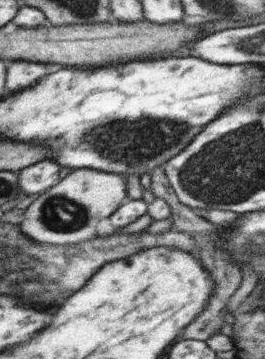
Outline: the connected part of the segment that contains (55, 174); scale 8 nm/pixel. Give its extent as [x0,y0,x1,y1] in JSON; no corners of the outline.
[16,158,61,196]

